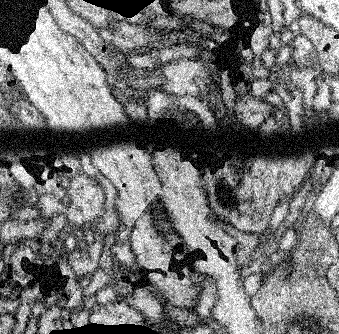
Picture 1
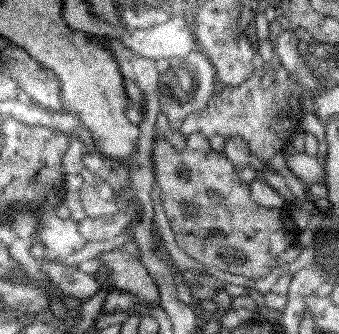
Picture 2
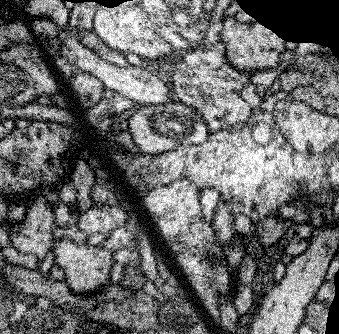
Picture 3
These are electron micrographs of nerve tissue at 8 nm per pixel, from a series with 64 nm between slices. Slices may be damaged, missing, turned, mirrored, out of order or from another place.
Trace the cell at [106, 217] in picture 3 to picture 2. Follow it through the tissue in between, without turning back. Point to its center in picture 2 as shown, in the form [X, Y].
[99, 229]

